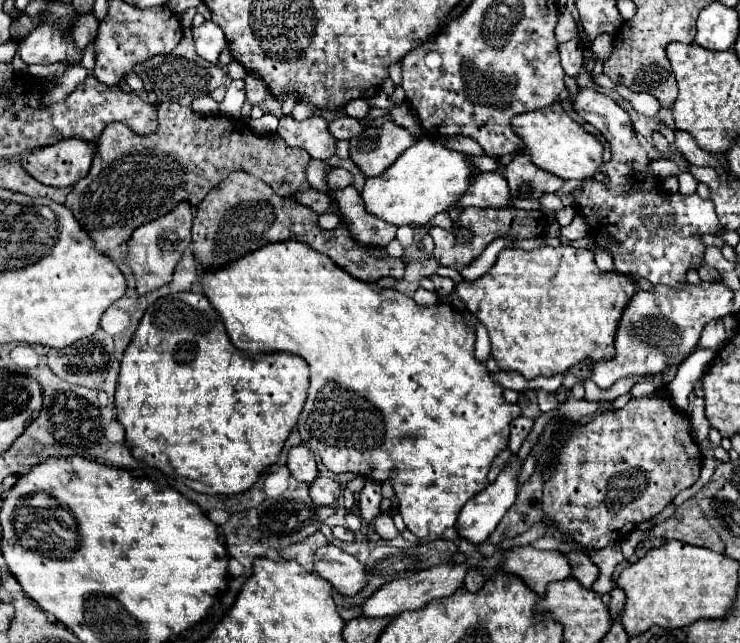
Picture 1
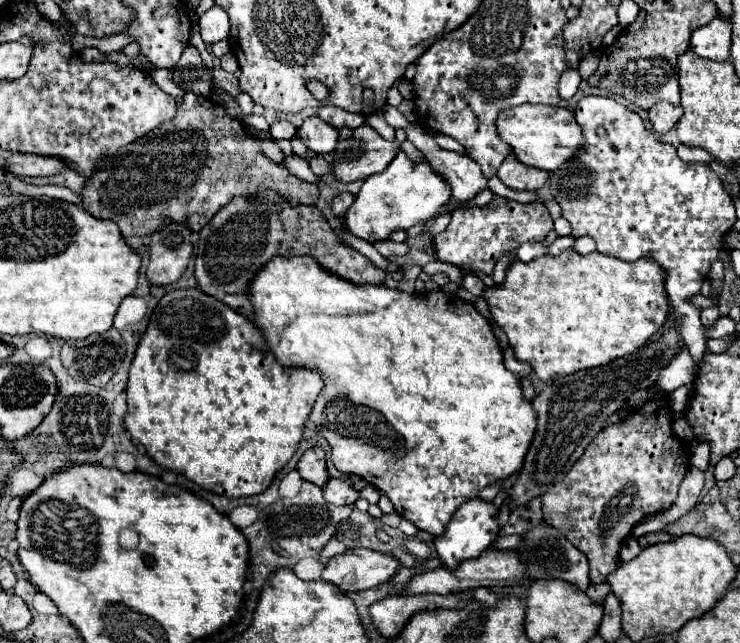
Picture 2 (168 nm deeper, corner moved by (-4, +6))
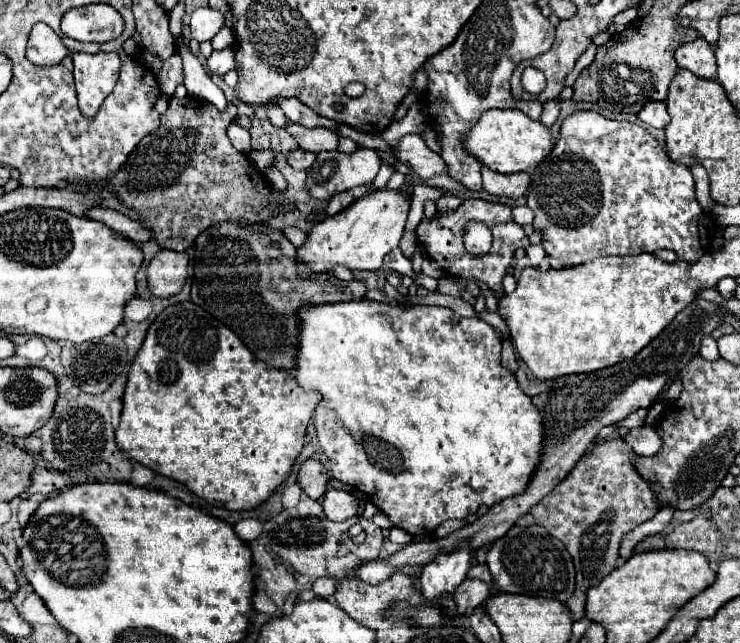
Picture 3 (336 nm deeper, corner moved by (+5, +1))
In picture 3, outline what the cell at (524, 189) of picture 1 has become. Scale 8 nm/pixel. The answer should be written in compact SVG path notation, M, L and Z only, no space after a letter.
M481 168L483 176L483 190L493 196L507 196L507 198L521 198L527 192L529 186L529 174L527 172L515 172L515 174L499 174L493 170Z

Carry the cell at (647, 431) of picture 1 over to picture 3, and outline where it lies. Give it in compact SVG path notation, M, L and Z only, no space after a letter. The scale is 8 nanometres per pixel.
M621 438L599 442L551 494L531 508L535 522L547 528L551 536L559 538L573 558L577 588L565 602L573 614L573 622L585 616L587 588L597 586L615 568L623 536L657 514L651 486L633 468L635 456L637 454Z

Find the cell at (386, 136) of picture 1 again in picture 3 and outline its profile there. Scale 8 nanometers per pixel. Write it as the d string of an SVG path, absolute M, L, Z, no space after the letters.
M359 148L353 154L343 154L343 152L319 152L315 164L307 170L307 192L317 198L317 200L329 200L337 192L351 190L361 184L371 184L381 168L381 158L377 156L375 150L369 148Z

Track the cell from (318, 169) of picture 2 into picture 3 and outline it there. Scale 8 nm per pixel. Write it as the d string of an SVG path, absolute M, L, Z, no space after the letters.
M295 148L287 154L287 164L295 170L307 170L315 162L315 154L307 152L303 148Z

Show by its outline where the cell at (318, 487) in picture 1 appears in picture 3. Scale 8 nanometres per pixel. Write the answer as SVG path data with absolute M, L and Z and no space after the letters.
M327 490L327 494L321 500L325 516L335 520L335 522L343 522L351 516L357 516L357 508L359 508L359 500L355 498L355 494L345 492L345 490Z

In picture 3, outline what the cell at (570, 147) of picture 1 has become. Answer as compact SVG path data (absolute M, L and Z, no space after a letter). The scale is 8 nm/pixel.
M487 110L479 122L463 136L463 148L475 156L483 166L499 174L529 172L539 166L547 154L551 154L555 140L551 130L541 126L539 120L527 118L519 110Z

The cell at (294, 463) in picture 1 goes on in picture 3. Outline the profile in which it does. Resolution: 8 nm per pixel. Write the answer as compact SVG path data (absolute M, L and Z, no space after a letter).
M307 460L301 470L299 470L299 486L303 488L305 494L309 494L315 500L321 500L323 494L327 492L327 470L321 462L317 460Z

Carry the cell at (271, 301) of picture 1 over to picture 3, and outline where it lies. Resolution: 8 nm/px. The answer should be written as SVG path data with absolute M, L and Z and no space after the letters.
M365 298L353 300L353 302L339 302L339 304L305 306L299 310L301 342L299 342L297 368L293 370L293 376L297 378L303 390L317 390L323 396L319 410L315 410L315 430L323 452L331 460L333 478L365 492L369 500L381 512L385 512L397 528L409 532L411 536L431 536L443 520L449 520L449 518L463 520L465 516L475 514L481 504L491 508L503 498L521 494L523 490L527 490L527 484L535 474L543 452L543 418L537 406L531 402L531 398L519 388L513 372L503 368L499 362L501 332L477 316L461 318L457 324L451 322L451 316L453 312L449 308L439 308L439 306L401 308L401 306L373 302Z

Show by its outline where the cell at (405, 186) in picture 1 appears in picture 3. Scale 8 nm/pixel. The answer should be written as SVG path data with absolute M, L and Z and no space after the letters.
M397 190L371 192L355 200L349 208L335 216L313 224L307 240L297 248L297 262L305 264L311 274L333 272L335 266L345 266L349 270L379 270L387 252L399 246L403 236L405 220L409 214L409 196Z

